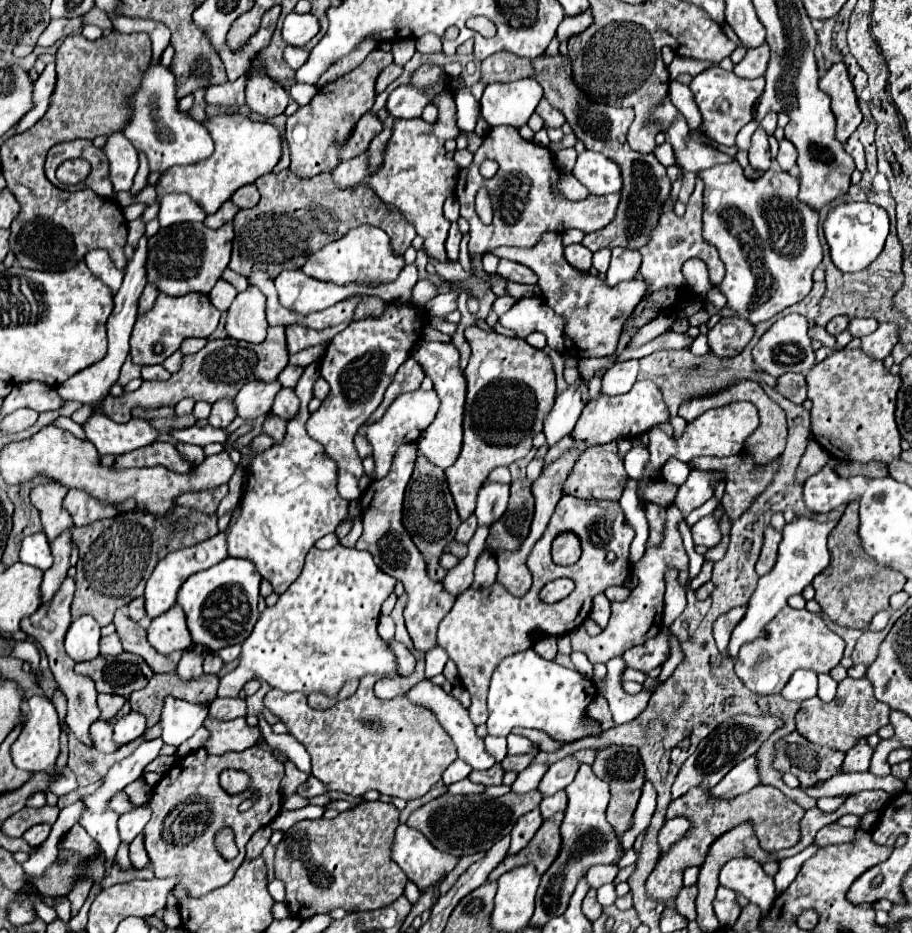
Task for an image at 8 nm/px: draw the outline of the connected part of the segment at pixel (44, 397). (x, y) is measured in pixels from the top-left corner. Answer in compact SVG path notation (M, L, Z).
M22 382L12 386L12 392L4 398L2 416L18 410L18 408L30 408L36 412L48 412L62 408L64 400L58 396L56 388L46 386L44 382Z

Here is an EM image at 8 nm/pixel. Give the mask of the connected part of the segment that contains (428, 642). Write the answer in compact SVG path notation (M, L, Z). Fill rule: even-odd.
M404 444L396 450L392 468L386 478L372 482L360 496L362 506L362 522L364 522L364 534L356 542L358 550L366 550L372 554L376 566L394 576L404 584L404 590L408 594L408 604L404 610L406 628L414 642L414 648L418 652L426 652L430 646L436 644L436 628L442 622L442 618L452 610L454 596L444 590L442 584L428 578L426 562L416 544L412 542L412 536L406 532L402 524L402 502L404 502L404 490L408 486L408 480L414 470L416 460L416 444Z

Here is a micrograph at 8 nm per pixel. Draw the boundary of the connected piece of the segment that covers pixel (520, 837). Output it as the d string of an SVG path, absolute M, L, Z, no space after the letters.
M534 808L532 812L524 814L518 818L514 830L512 830L512 844L510 844L510 850L508 854L516 854L520 852L536 834L536 830L542 826L542 816L540 816L540 810Z

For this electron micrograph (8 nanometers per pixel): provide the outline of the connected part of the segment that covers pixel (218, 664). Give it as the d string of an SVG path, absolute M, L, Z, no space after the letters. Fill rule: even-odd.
M210 652L210 654L204 658L204 672L220 674L222 668L224 668L224 662L222 662L222 658L220 658L216 652Z

